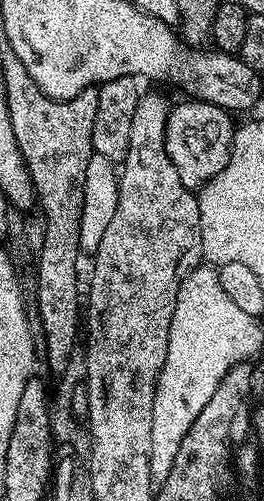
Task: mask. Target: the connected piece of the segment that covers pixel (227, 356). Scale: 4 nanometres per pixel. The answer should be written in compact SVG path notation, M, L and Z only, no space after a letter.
M200 267L188 275L181 283L179 294L177 295L177 307L173 307L173 323L169 327L169 351L165 355L165 367L159 376L159 382L155 388L155 398L153 399L153 447L151 448L151 479L152 482L161 483L169 475L169 471L173 467L173 459L177 455L177 447L179 440L185 439L185 431L189 427L193 427L193 419L197 415L201 415L201 410L205 408L205 403L209 403L211 392L217 391L217 383L221 379L225 379L228 368L231 366L231 312L235 310L232 301L228 301L225 295L225 287L221 287L221 279L218 272L211 267Z

